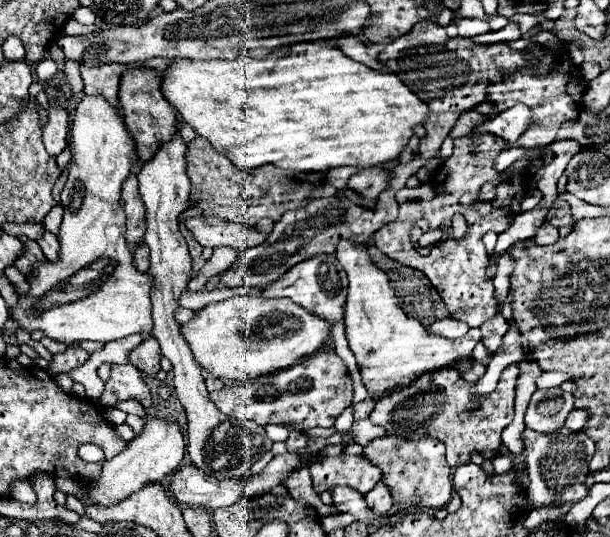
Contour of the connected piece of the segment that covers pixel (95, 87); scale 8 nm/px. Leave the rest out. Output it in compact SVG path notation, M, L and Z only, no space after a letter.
M105 64L99 68L85 68L81 66L81 78L85 82L87 94L101 94L105 96L113 106L119 106L117 90L119 90L119 78L127 70L123 64Z

